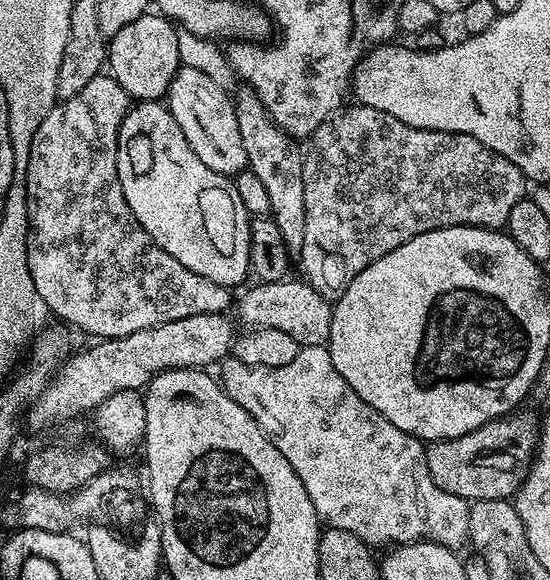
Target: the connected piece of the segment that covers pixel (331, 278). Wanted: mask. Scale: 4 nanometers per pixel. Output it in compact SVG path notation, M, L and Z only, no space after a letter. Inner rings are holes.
M354 104L351 110L346 108L327 118L320 129L309 139L308 145L310 145L310 154L308 150L302 163L304 168L304 244L300 257L302 257L302 270L306 273L303 274L305 281L309 282L312 288L316 288L320 296L331 300L337 300L348 288L348 284L352 284L352 280L356 280L356 276L360 276L360 272L368 268L368 264L380 260L380 256L392 252L392 248L400 248L400 244L412 240L412 236L420 236L424 232L432 232L436 228L445 226L482 226L486 230L502 230L508 220L508 212L512 212L512 208L516 208L518 201L527 197L528 194L526 190L528 180L522 175L520 168L516 168L512 160L492 152L492 148L484 148L480 140L472 140L472 136L467 134L417 130L396 120L396 116L388 116L388 112L368 108L361 104Z

